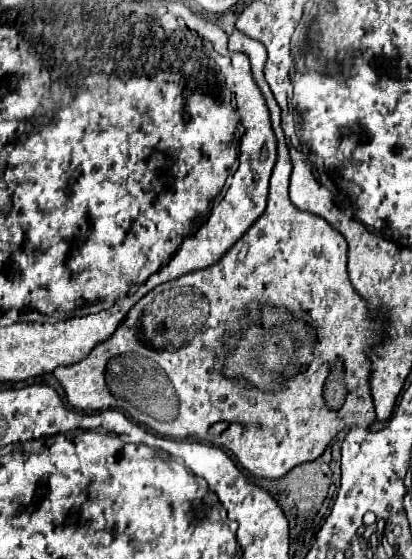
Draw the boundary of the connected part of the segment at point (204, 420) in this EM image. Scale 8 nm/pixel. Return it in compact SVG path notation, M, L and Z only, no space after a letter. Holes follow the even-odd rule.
M235 30L235 32L229 36L229 48L231 48L231 52L243 52L243 54L247 54L247 58L249 58L249 62L251 62L253 78L255 78L259 90L263 92L263 96L265 96L265 100L267 100L267 106L269 106L269 112L271 112L271 122L273 122L273 132L275 132L277 144L279 144L279 148L277 148L277 150L279 150L279 158L277 158L277 164L275 164L275 170L273 170L273 176L271 176L271 188L269 188L269 204L267 204L267 210L265 210L263 216L261 216L261 218L243 234L243 238L239 238L237 244L235 244L233 248L227 250L227 254L225 254L217 264L213 264L213 266L209 266L209 268L205 268L205 270L197 270L197 272L185 274L185 276L181 276L181 278L177 278L177 280L173 280L173 282L165 282L165 284L153 288L147 296L143 296L143 298L129 310L129 314L125 316L125 320L119 324L119 328L115 330L115 334L113 334L109 340L105 340L105 342L101 342L99 346L95 346L95 348L89 352L89 356L85 356L83 360L79 360L79 362L75 362L75 364L69 364L69 366L59 366L59 368L55 368L53 374L55 374L55 378L61 382L61 386L65 388L65 394L67 394L69 404L71 404L73 408L77 408L77 410L83 410L83 412L109 410L109 408L113 408L113 410L123 410L123 412L125 412L129 418L133 418L137 424L143 424L143 426L151 428L153 432L157 432L157 434L161 434L161 436L179 438L179 440L201 440L201 442L211 442L211 444L215 444L215 446L223 446L223 448L231 450L231 452L237 456L237 460L243 464L243 468L247 468L251 474L255 474L255 476L265 476L265 478L281 478L281 476L285 476L291 468L295 468L297 464L303 464L303 462L309 462L309 460L319 458L319 456L325 452L329 440L331 440L339 430L343 430L343 428L353 428L353 426L363 426L363 428L367 428L367 426L373 424L373 420L375 420L375 408L373 408L373 398L371 398L371 392L369 392L371 362L369 362L369 358L367 358L367 348L371 348L371 344L375 346L377 342L381 342L379 332L381 332L383 326L381 326L381 320L379 320L379 318L377 318L377 320L367 318L367 304L365 304L365 300L355 292L355 288L353 288L351 282L349 282L347 272L348 245L347 242L345 242L345 238L341 236L341 232L337 232L333 226L329 226L327 220L323 220L323 218L319 218L319 216L315 216L315 214L307 214L307 212L295 208L295 206L289 202L289 192L287 192L287 188L289 188L289 176L291 176L291 168L293 168L293 166L291 166L289 148L287 148L287 144L285 144L285 136L283 136L283 130L281 130L281 110L279 110L279 106L277 106L277 102L275 102L275 98L273 98L273 94L271 94L271 90L269 90L265 78L263 78L263 68L265 68L265 60L267 60L267 50L263 48L261 42L257 42L257 40L249 38L249 36L245 36L245 34L239 32L239 30ZM263 304L271 304L271 306L275 306L275 308L285 308L285 310L289 310L295 318L301 318L305 324L309 324L311 330L313 330L315 336L317 336L317 344L315 344L315 350L313 350L313 356L315 356L313 362L302 366L298 374L293 376L293 378L281 380L281 388L279 388L277 392L263 392L263 390L251 386L247 380L227 380L227 378L223 378L221 370L215 366L215 362L217 362L217 344L221 346L223 336L225 336L225 334L231 334L231 340L235 340L235 336L239 336L245 328L249 328L249 324L257 326L257 324L261 322L261 312L259 312L259 308L261 308ZM335 358L343 358L343 362L345 362L345 382L347 382L349 394L347 394L345 404L343 404L339 410L329 410L322 396L322 386L324 386L327 374L329 374L329 364L331 364ZM173 394L177 394L177 398L179 398L179 414L177 414L177 418L175 418L175 420L159 420L159 418L157 418L157 416L159 416L159 410L163 410L163 406L171 404ZM221 420L223 420L223 422L229 422L229 428L227 428L221 436L215 438L215 436L209 434L209 428L211 428L215 422L221 422Z

